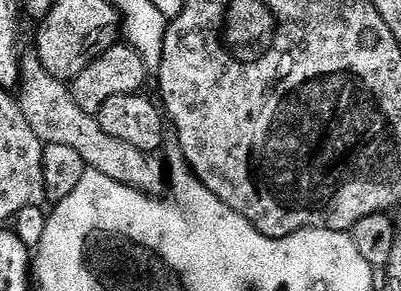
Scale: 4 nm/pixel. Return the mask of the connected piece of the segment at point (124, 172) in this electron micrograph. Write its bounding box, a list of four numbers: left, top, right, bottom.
[18,51,166,195]

